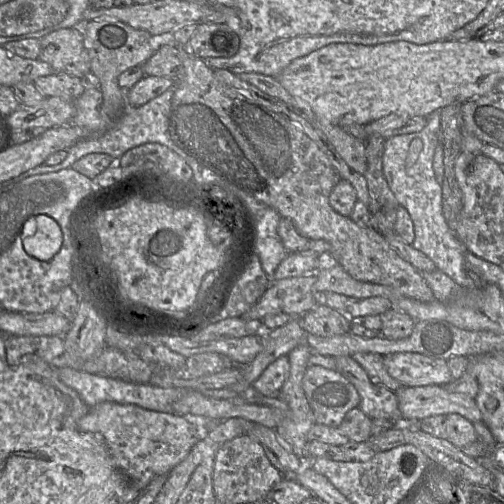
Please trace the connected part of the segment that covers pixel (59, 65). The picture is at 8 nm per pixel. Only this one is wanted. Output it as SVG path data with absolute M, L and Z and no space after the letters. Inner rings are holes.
M82 25L53 31L39 39L38 59L48 63L53 71L87 79L90 57L84 46Z

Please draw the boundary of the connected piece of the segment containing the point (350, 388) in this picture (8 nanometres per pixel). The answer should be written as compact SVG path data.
M309 366L302 385L316 424L337 428L347 412L359 407L355 386L336 370Z

